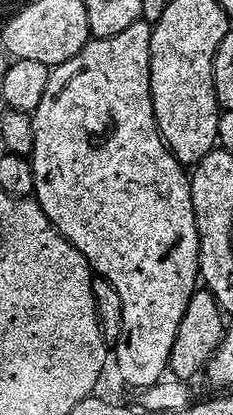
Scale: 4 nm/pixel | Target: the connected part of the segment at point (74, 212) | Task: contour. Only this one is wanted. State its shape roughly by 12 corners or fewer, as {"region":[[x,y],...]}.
{"region":[[152,24],[92,38],[31,115],[35,194],[121,297],[113,364],[168,374],[197,290]]}

